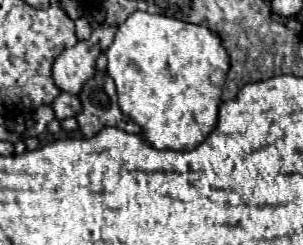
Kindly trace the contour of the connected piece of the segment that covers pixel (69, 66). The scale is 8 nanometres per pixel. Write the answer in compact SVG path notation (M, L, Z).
M97 25L87 41L79 41L77 45L65 49L53 65L55 85L61 91L79 95L85 81L95 75L95 61L103 51L107 51L113 41L113 35L113 25Z

